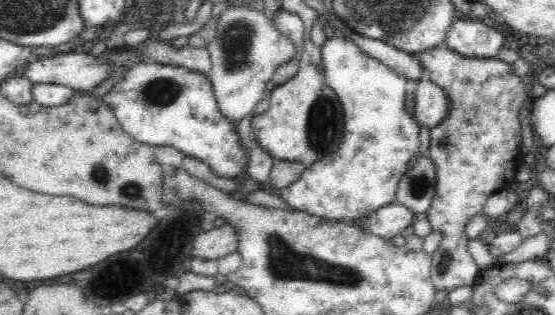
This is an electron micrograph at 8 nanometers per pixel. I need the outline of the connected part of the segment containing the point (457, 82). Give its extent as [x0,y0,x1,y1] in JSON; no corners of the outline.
[413,44,533,292]

